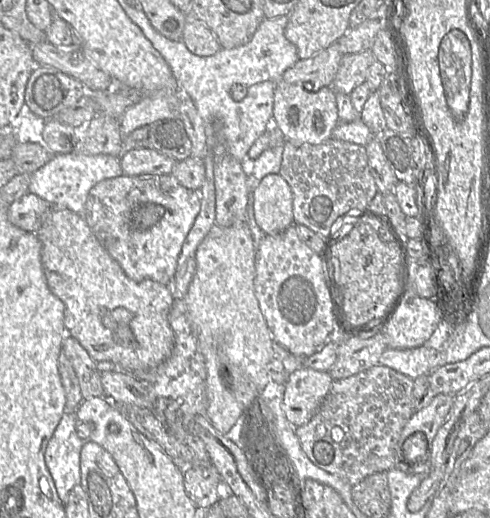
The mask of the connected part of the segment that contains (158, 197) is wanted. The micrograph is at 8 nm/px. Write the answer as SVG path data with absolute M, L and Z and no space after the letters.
M171 174L122 175L104 179L91 188L81 215L91 231L131 280L140 282L149 279L162 285L171 286L183 242L200 209L199 191L180 185Z

